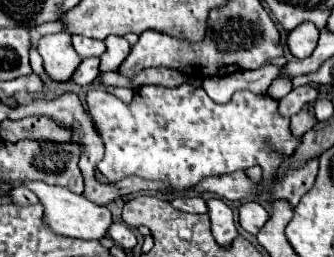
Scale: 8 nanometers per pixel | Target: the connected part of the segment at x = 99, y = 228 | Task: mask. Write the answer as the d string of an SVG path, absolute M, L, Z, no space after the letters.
M28 182L28 188L44 204L46 222L56 234L70 236L70 238L80 238L80 240L100 240L108 234L108 228L112 224L112 214L106 206L98 206L98 204L90 202L88 198L84 198L84 194L74 194L68 188L48 186L44 182Z

